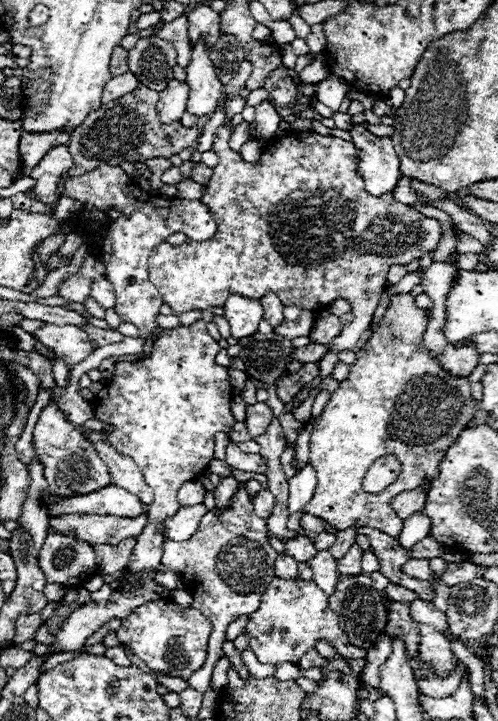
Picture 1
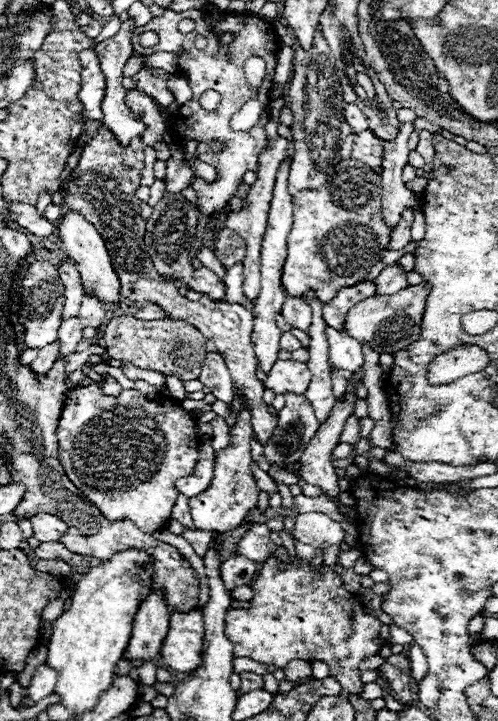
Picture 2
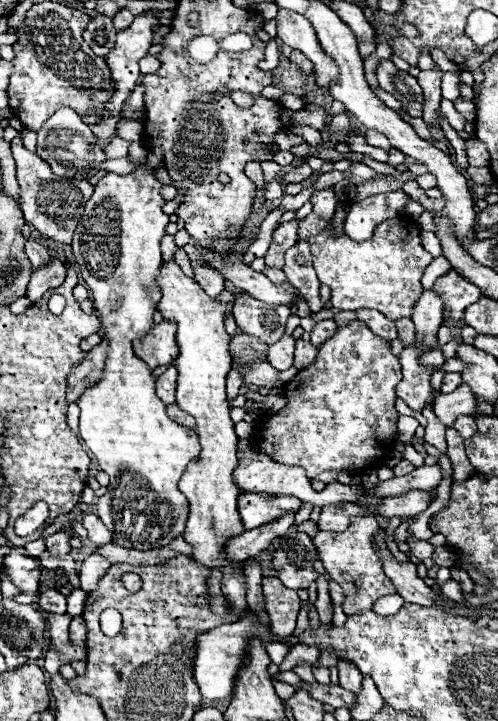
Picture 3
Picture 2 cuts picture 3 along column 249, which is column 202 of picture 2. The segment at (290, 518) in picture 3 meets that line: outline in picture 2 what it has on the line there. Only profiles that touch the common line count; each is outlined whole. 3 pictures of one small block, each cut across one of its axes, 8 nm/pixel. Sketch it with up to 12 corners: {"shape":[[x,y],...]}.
{"shape":[[184,530],[182,538],[204,558],[214,532]]}

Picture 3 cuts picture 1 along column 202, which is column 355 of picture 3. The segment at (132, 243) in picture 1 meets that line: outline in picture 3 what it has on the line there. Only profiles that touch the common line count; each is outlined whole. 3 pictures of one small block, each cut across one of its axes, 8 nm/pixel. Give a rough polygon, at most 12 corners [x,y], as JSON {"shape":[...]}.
{"shape":[[402,190],[356,202],[346,218],[346,234],[366,240],[374,228],[404,212]]}

